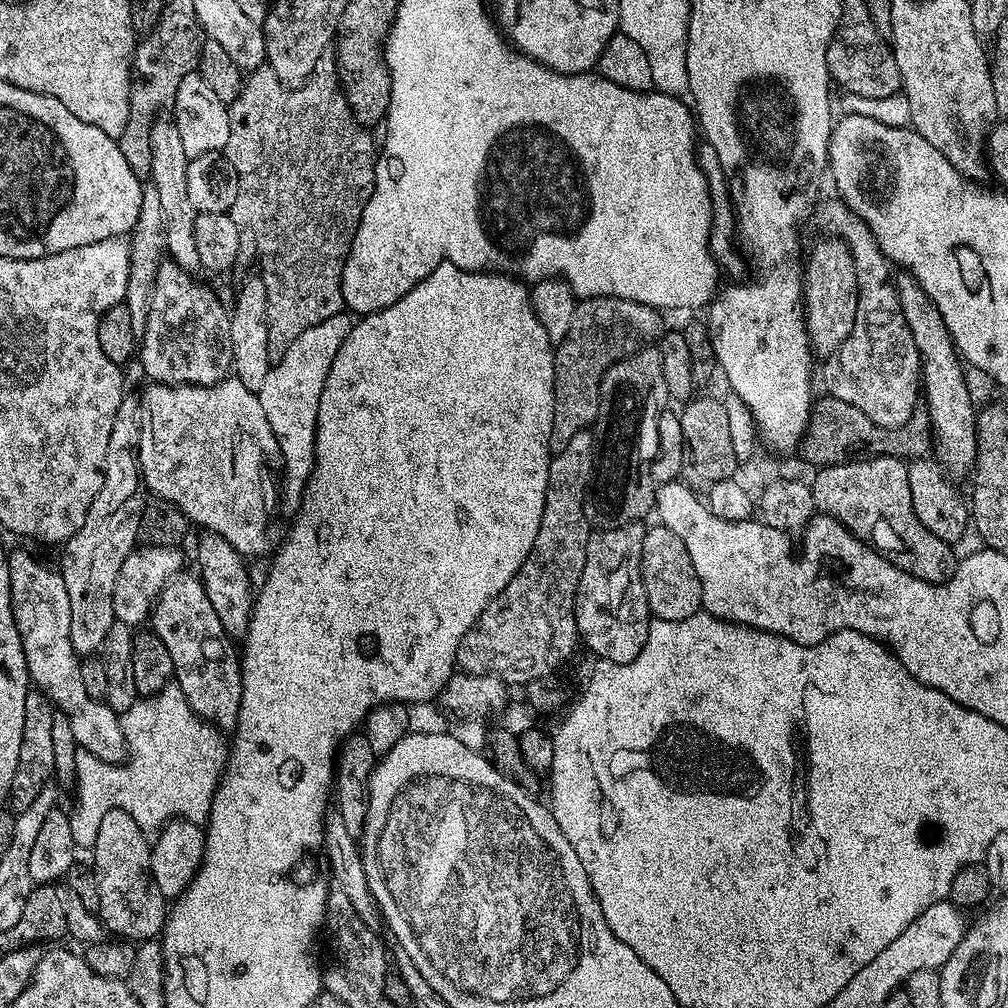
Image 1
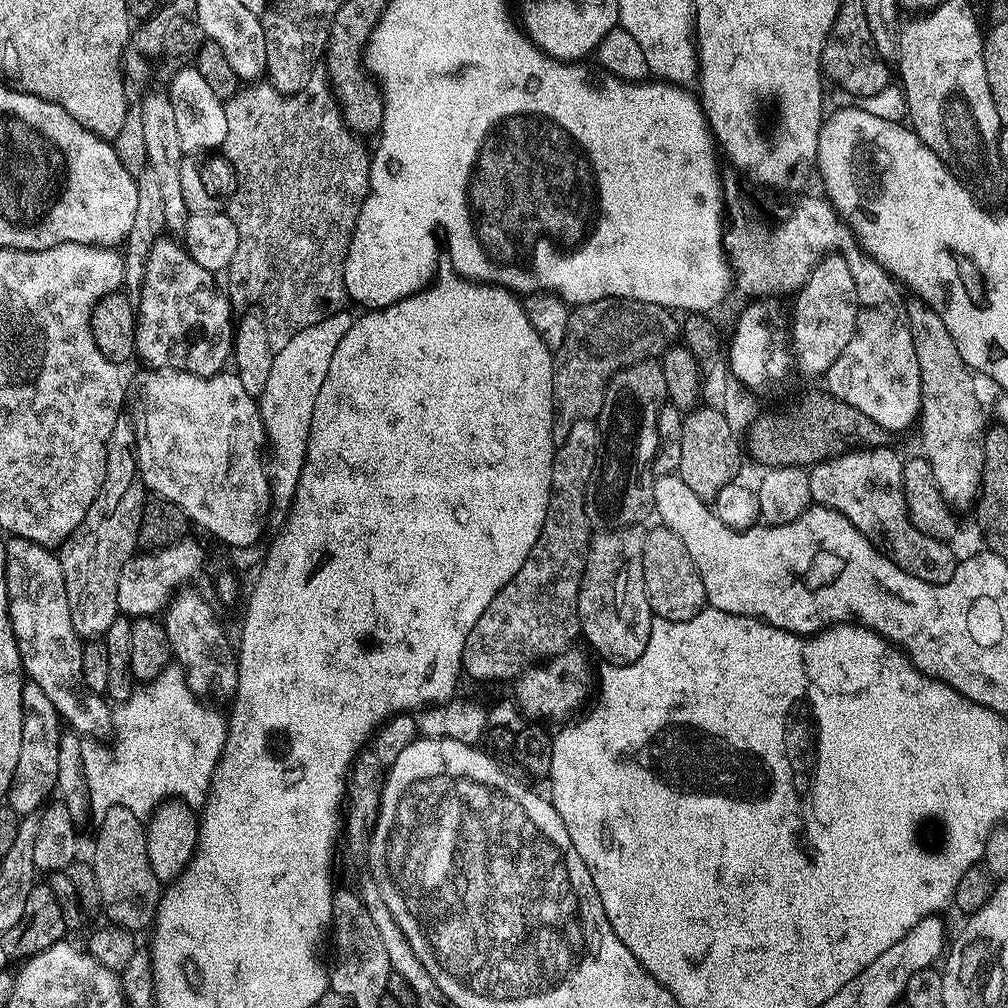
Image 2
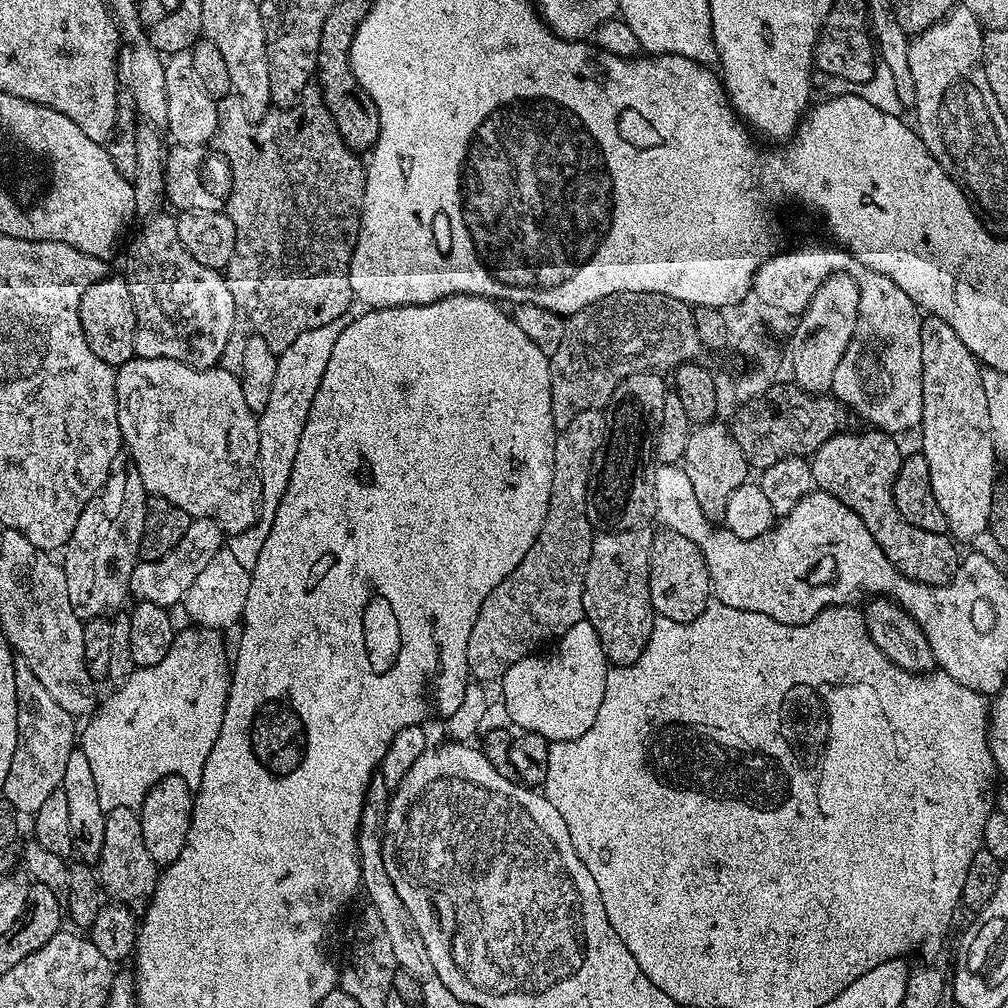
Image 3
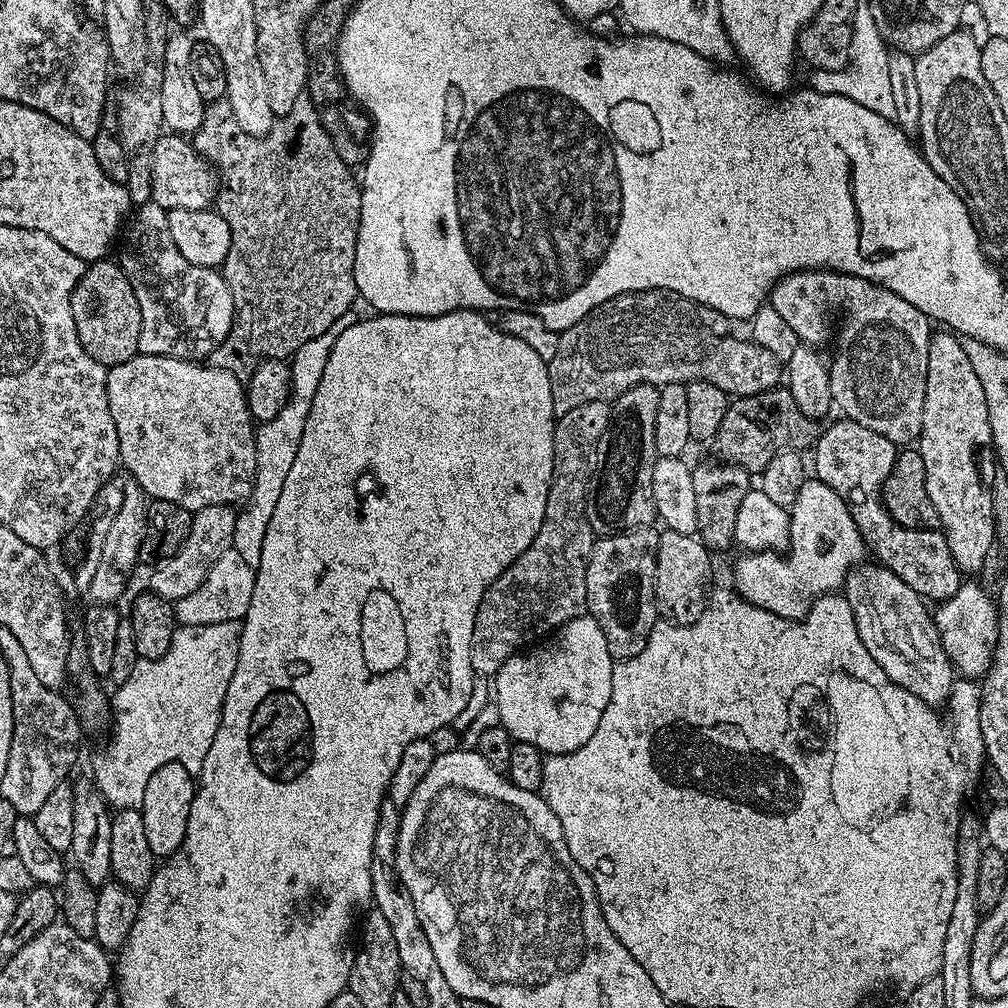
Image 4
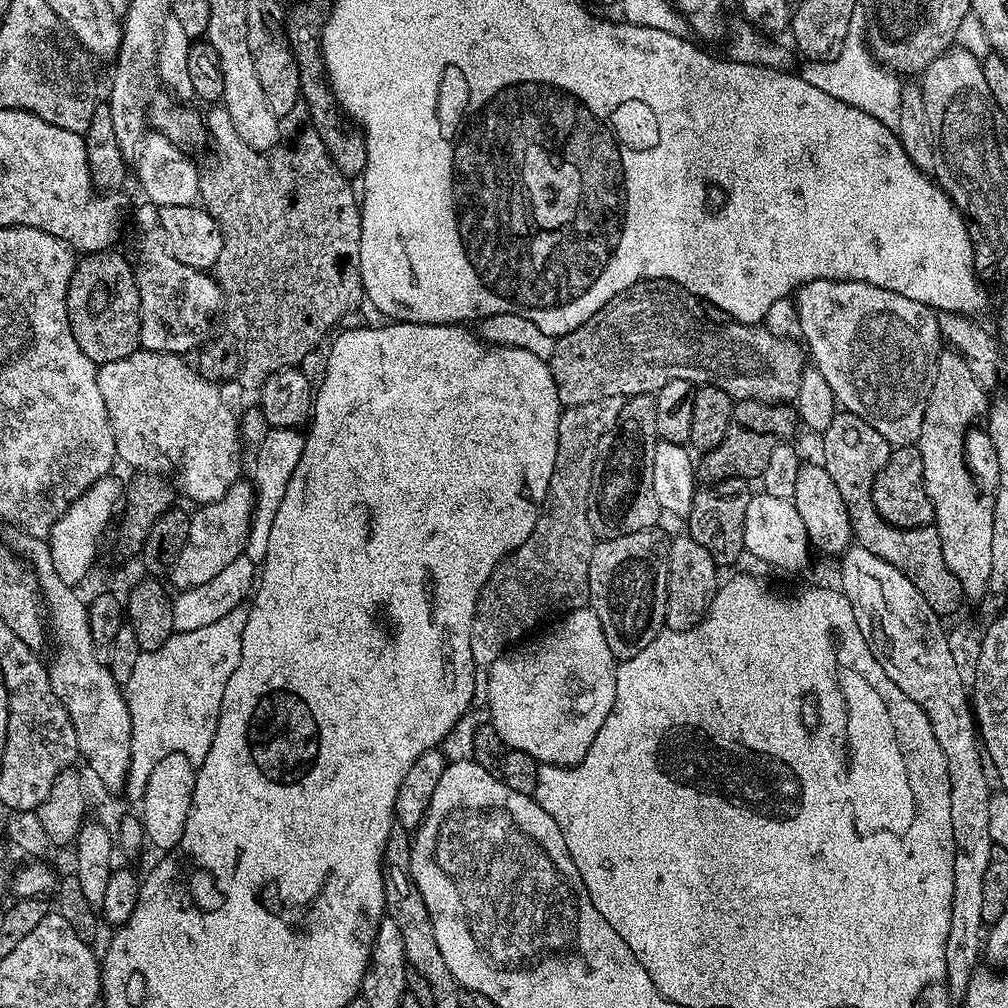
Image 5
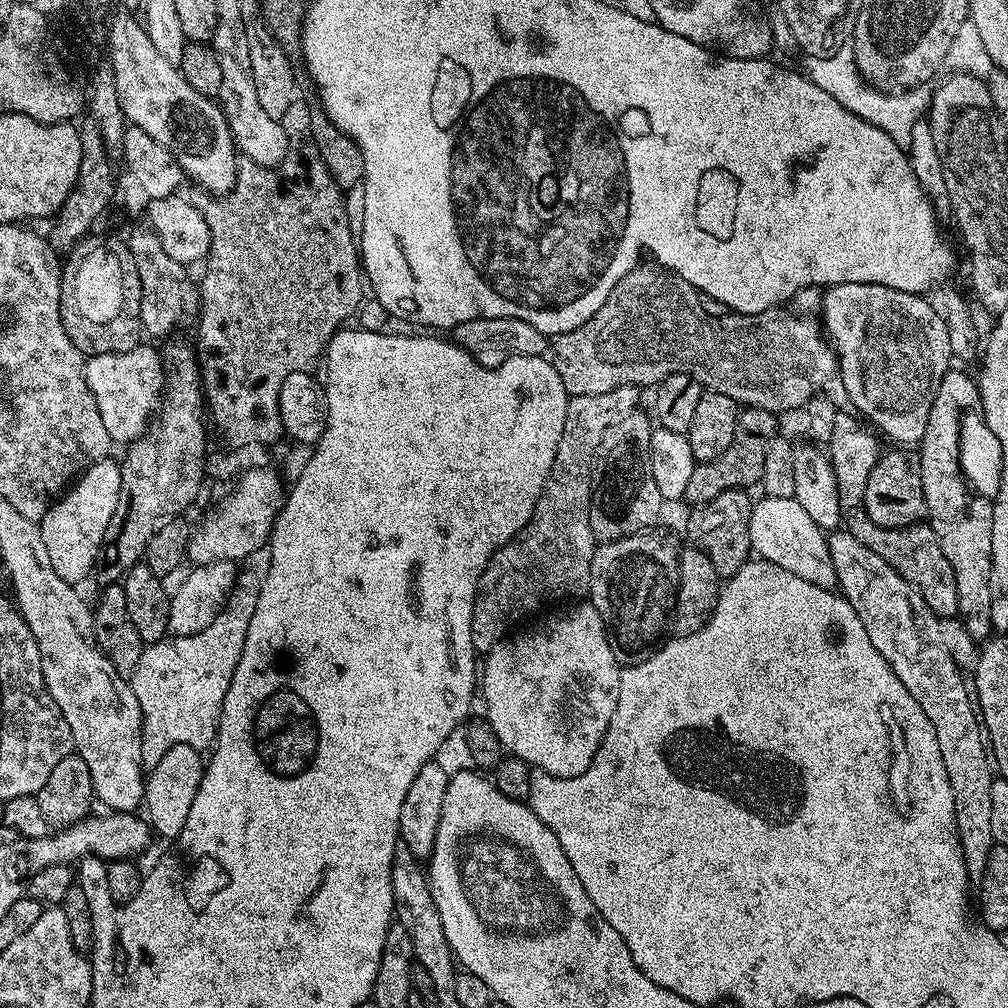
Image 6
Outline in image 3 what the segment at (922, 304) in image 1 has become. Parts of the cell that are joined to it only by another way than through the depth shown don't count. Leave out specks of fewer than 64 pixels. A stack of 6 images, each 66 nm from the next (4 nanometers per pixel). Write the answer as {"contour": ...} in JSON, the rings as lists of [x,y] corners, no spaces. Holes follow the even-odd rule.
{"contour":[[[925,315],[922,326],[922,418],[918,425],[920,432],[919,451],[930,466],[930,486],[938,507],[946,514],[951,539],[976,540],[988,531],[992,497],[996,484],[998,453],[992,440],[990,406],[986,406],[986,386],[982,386],[982,365],[954,334],[953,328],[940,316]]]}

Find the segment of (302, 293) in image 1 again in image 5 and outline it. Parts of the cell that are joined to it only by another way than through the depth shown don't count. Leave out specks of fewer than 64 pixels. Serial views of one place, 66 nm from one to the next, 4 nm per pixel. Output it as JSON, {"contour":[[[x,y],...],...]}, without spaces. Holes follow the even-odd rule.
{"contour":[[[212,106],[207,109],[206,123],[208,135],[216,140],[216,165],[207,172],[200,173],[200,199],[199,203],[218,222],[222,230],[222,254],[218,254],[218,262],[214,269],[214,279],[224,294],[224,307],[222,309],[222,323],[218,331],[209,339],[206,347],[199,353],[200,364],[198,371],[200,375],[221,385],[237,384],[244,392],[259,393],[263,388],[266,378],[275,376],[278,372],[295,369],[320,343],[324,335],[331,330],[335,324],[339,325],[348,312],[357,311],[365,299],[364,287],[362,286],[362,274],[360,273],[360,243],[362,242],[362,226],[360,225],[360,200],[358,192],[352,189],[353,181],[334,166],[334,158],[326,150],[322,138],[318,138],[318,130],[305,126],[308,120],[308,109],[303,106],[291,112],[286,118],[286,128],[292,133],[285,135],[281,143],[271,148],[268,152],[254,150],[242,138],[238,138],[238,130],[234,130],[234,122],[230,122],[230,114],[222,106]]]}

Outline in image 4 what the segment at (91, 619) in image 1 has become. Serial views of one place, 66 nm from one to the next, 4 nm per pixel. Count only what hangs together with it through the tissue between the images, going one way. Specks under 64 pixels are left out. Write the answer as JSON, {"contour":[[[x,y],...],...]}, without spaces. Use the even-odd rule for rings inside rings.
{"contour":[[[117,474],[102,485],[98,504],[104,507],[104,513],[92,524],[84,561],[76,568],[76,588],[85,596],[85,601],[112,604],[127,590],[128,579],[140,560],[140,543],[146,523],[146,497],[133,476]]]}

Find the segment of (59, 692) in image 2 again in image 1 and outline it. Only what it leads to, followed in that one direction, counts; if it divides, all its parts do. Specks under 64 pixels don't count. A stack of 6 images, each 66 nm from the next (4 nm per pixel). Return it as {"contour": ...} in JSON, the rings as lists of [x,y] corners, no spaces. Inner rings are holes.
{"contour":[[[8,552],[8,569],[12,587],[12,613],[18,626],[22,650],[26,654],[29,681],[43,692],[53,705],[70,722],[77,745],[83,751],[94,754],[104,764],[123,765],[126,760],[126,745],[117,709],[107,702],[95,700],[86,694],[86,687],[80,677],[81,657],[70,642],[70,594],[66,594],[66,582],[55,567],[47,568],[40,560],[35,560],[28,552]]]}

